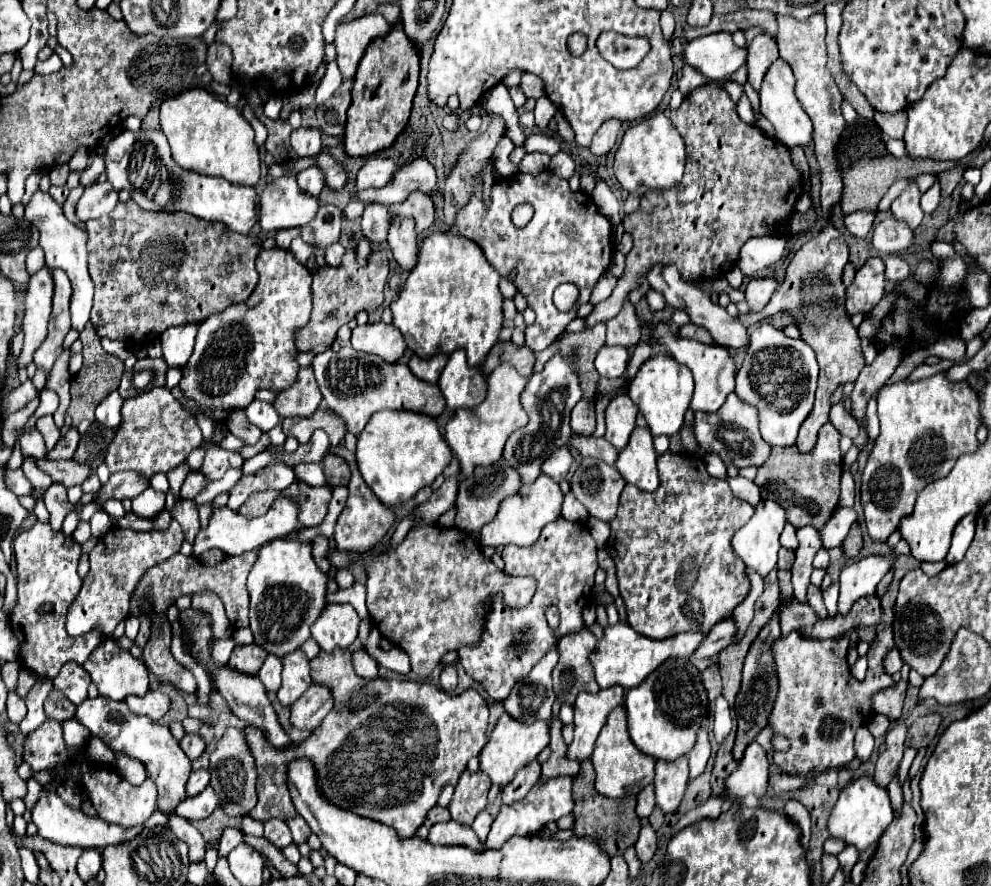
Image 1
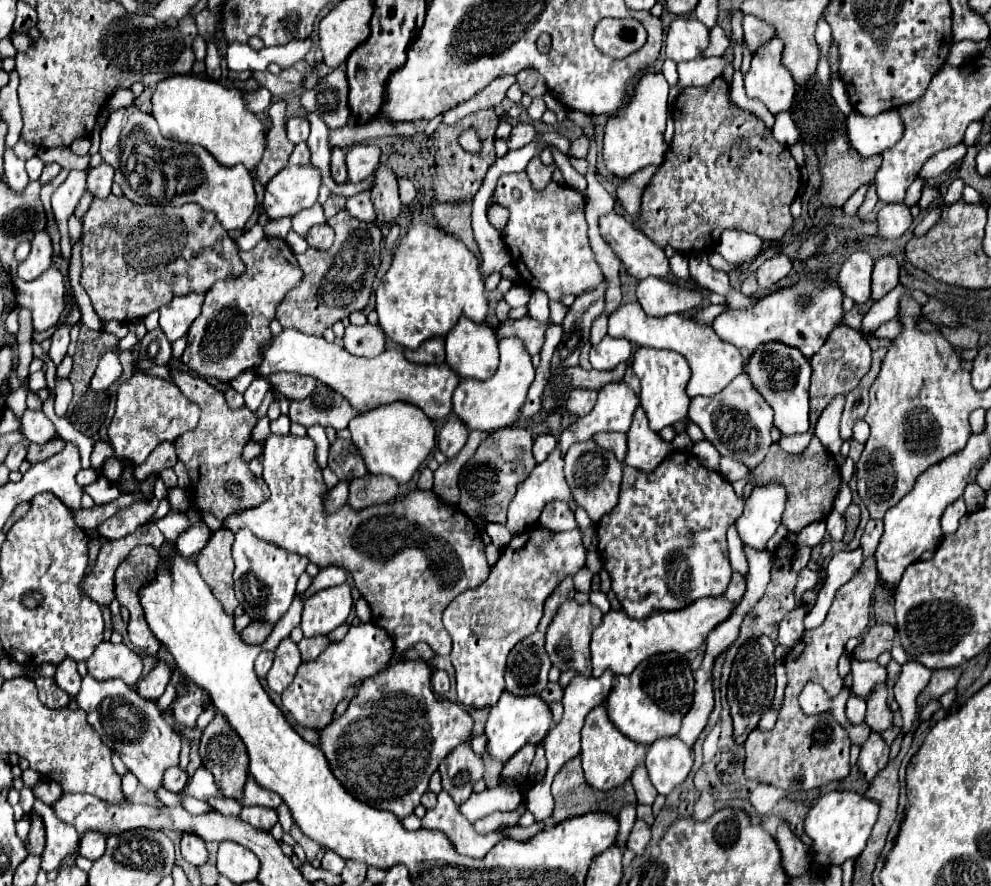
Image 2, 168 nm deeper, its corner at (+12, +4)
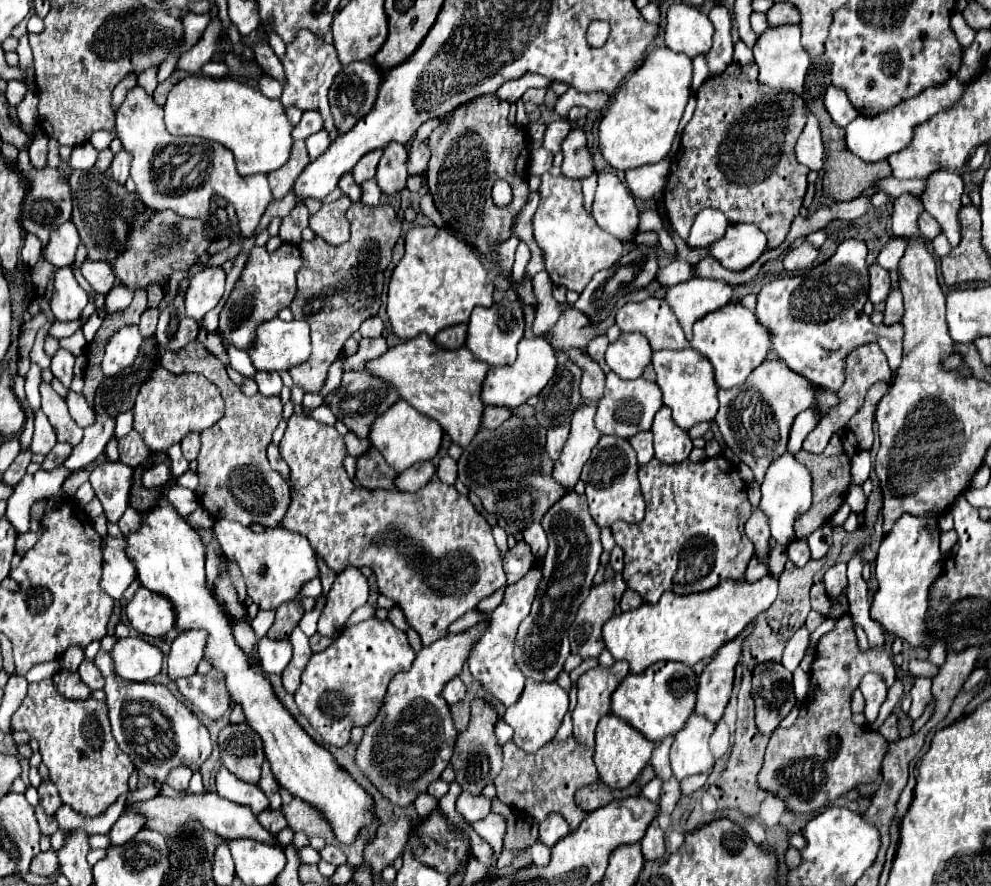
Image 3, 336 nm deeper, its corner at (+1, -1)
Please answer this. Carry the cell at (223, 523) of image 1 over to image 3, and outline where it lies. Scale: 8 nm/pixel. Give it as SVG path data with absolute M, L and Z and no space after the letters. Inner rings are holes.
M292 415L288 429L280 441L280 455L292 471L292 503L282 519L282 527L292 529L312 543L314 551L340 573L344 565L370 565L376 573L380 593L394 599L404 611L410 627L414 627L424 645L448 635L448 625L474 609L478 601L492 595L498 587L506 585L506 575L498 549L494 545L492 527L476 511L468 497L460 495L452 485L430 481L426 489L416 493L384 491L384 489L358 489L344 471L344 457L348 455L344 437L336 427L324 425L308 415Z

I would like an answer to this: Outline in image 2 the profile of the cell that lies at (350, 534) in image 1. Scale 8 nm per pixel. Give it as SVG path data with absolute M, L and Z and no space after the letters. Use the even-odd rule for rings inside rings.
M363 476L349 482L347 504L353 510L363 510L373 504L387 504L399 492L399 484L393 484L389 476Z

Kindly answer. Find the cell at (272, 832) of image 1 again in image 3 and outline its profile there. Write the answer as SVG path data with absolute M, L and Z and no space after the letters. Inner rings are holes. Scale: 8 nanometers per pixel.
M264 809L264 813L258 815L258 821L270 833L278 833L286 827L286 819L280 809Z

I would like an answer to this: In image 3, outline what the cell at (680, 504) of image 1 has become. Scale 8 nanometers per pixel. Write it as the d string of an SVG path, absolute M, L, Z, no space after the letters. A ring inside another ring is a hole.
M724 455L706 457L698 463L686 459L676 465L664 465L652 459L638 471L642 495L646 499L646 517L640 523L616 521L612 535L616 545L624 549L624 579L630 589L638 591L646 603L656 603L664 591L676 591L682 595L712 589L722 579L740 579L754 555L752 541L744 535L744 525L752 513L752 505L746 495L746 483L738 477L738 467Z

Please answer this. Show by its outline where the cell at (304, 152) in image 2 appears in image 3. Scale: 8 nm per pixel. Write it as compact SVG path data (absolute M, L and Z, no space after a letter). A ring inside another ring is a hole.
M326 129L318 131L318 133L312 133L308 139L306 139L306 147L308 147L308 153L310 153L310 159L316 159L320 157L328 147L330 147L332 139L328 135Z

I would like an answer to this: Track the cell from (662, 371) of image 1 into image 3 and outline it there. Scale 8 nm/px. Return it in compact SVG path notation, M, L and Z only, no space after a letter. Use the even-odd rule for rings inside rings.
M662 349L662 351L654 351L652 365L658 373L656 383L662 389L664 405L672 409L672 417L680 429L690 429L696 423L714 419L720 405L716 397L718 387L716 387L712 363L702 353L696 353L694 349L682 349L682 351Z

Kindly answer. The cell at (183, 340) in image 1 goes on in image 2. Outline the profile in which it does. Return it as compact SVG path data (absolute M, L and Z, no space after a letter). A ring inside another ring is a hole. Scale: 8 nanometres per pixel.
M191 294L191 296L173 298L169 304L165 304L165 308L159 310L161 314L159 326L169 342L175 342L181 336L185 336L189 324L193 324L193 320L199 316L201 304L203 304L203 296Z

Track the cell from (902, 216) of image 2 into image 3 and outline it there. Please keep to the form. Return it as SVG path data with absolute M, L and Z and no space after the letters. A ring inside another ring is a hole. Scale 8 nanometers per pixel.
M926 211L920 215L920 231L922 231L922 235L926 237L926 239L934 239L942 229L940 229L940 225L938 225L938 221L934 219L934 217L930 217Z

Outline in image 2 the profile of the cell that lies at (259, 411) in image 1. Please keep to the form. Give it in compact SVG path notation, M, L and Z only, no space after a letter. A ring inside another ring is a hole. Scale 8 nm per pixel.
M255 378L251 382L251 386L247 388L247 392L245 392L245 406L251 412L257 412L267 392L269 392L269 382L265 378Z

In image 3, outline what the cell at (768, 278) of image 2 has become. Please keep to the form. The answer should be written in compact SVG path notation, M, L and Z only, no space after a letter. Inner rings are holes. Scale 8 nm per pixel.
M802 241L798 247L790 249L784 257L784 269L788 273L798 273L798 271L804 271L806 267L812 265L812 261L818 257L818 249L808 243L808 241Z

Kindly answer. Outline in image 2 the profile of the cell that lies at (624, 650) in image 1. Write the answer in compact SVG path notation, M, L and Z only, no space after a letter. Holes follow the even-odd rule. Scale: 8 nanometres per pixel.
M721 596L719 600L697 600L697 604L691 604L689 608L677 612L655 612L645 620L627 618L623 610L609 610L603 616L601 624L595 628L591 638L593 676L597 678L605 670L611 670L613 674L631 674L637 668L637 664L641 664L645 658L653 654L687 654L691 650L697 650L705 642L707 634L725 618L729 618L731 608L731 602L727 602Z

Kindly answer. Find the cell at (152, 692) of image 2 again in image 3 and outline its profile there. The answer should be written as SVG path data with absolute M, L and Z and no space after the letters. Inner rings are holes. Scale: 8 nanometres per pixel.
M206 629L184 631L172 641L168 655L168 675L172 681L196 673L198 663L204 659L206 641L208 641Z

